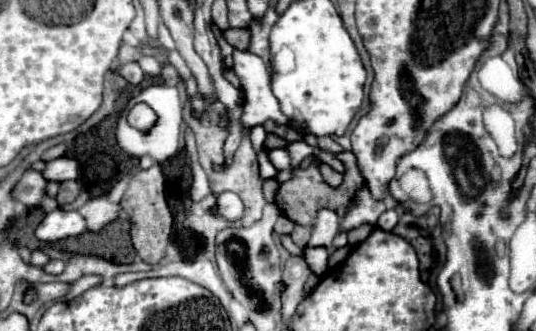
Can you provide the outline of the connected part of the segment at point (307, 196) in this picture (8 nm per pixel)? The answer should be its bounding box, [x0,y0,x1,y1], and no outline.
[276,151,364,227]

